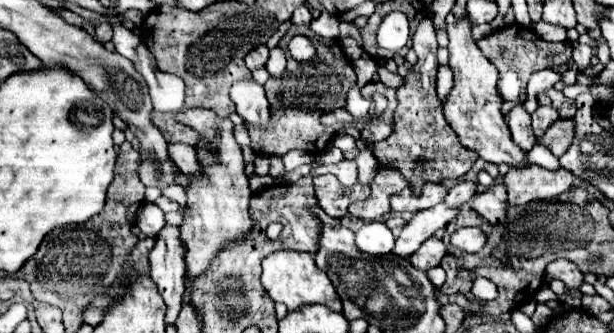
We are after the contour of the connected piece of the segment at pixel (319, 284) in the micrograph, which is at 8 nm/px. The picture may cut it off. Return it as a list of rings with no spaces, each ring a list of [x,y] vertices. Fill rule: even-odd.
[[[275,251],[263,259],[263,287],[275,303],[285,303],[289,311],[303,305],[327,305],[333,311],[343,311],[343,303],[329,281],[329,277],[317,267],[313,255],[299,251]]]

